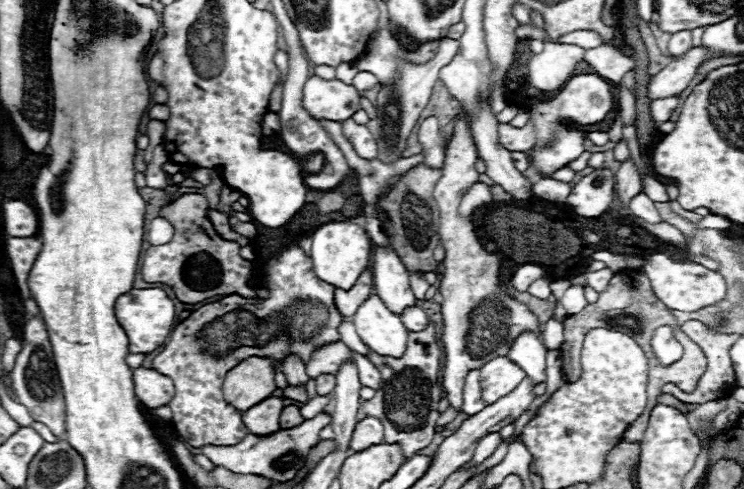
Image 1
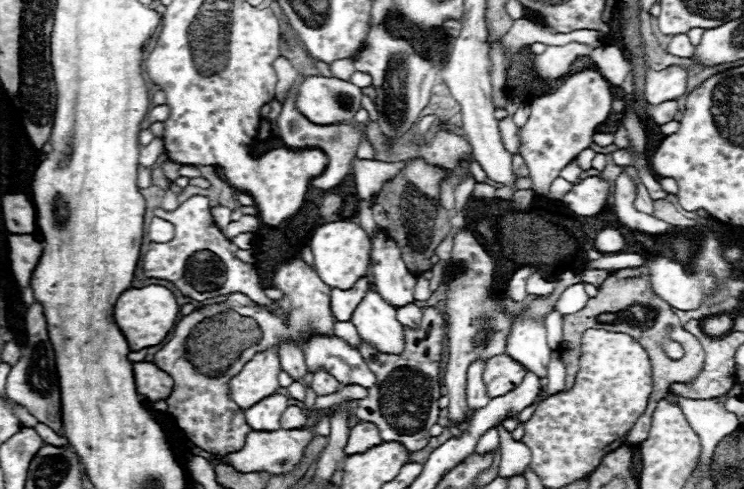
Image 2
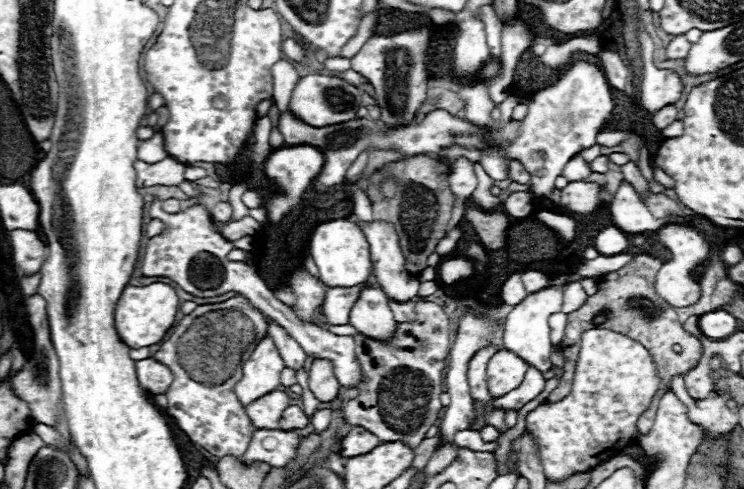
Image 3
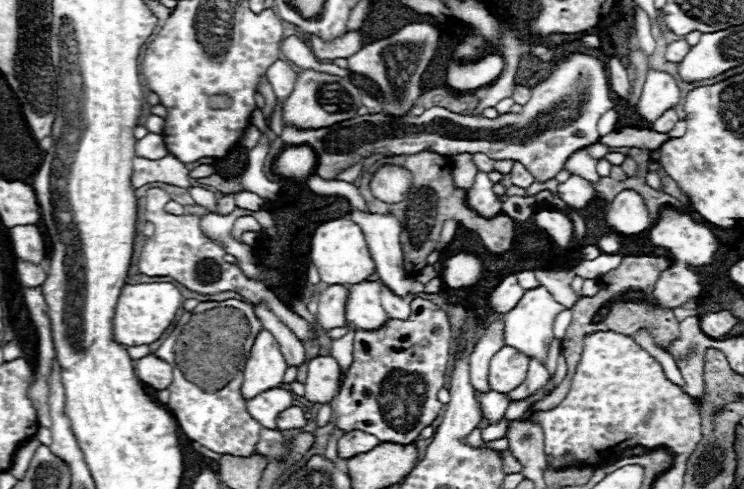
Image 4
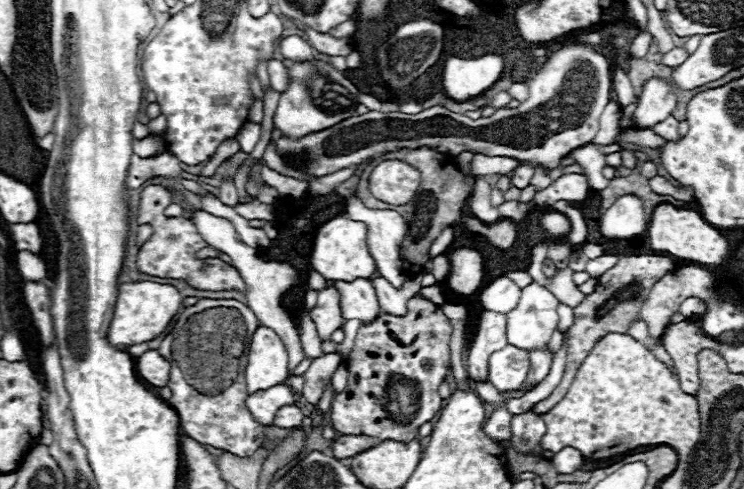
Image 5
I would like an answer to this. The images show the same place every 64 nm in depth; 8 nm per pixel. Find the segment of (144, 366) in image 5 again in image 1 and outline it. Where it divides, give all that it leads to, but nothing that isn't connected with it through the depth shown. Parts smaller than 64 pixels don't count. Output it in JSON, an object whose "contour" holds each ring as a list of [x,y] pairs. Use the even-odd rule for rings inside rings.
{"contour":[[[136,368],[134,370],[134,392],[144,408],[154,410],[172,400],[174,384],[168,376],[156,372],[154,368]]]}

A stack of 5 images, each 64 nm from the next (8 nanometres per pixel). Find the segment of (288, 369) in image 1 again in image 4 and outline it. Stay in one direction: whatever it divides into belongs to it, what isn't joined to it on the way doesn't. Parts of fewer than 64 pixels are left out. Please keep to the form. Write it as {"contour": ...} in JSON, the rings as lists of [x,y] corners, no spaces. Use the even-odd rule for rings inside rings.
{"contour":[[[254,306],[256,316],[262,320],[264,328],[272,332],[272,336],[278,340],[278,346],[282,348],[282,356],[288,366],[302,366],[306,362],[306,350],[302,342],[286,328],[266,306]]]}

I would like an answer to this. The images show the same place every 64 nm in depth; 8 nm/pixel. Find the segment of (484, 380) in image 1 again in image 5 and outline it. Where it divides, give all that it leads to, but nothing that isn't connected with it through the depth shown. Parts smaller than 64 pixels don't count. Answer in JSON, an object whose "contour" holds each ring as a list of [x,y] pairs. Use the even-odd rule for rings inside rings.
{"contour":[[[506,344],[506,348],[502,348],[490,356],[488,380],[492,382],[492,386],[498,392],[518,390],[522,386],[522,382],[526,380],[528,370],[530,370],[528,352]]]}

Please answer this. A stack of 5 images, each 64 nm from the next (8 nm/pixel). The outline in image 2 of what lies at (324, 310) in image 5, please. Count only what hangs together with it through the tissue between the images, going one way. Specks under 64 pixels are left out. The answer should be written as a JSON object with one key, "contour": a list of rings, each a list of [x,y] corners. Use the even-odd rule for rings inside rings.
{"contour":[[[366,276],[362,280],[358,280],[358,284],[354,284],[354,288],[350,288],[350,290],[334,288],[330,292],[330,308],[336,316],[336,320],[340,320],[340,322],[350,320],[354,314],[354,308],[362,302],[362,298],[366,296],[368,290],[370,290],[370,280]]]}

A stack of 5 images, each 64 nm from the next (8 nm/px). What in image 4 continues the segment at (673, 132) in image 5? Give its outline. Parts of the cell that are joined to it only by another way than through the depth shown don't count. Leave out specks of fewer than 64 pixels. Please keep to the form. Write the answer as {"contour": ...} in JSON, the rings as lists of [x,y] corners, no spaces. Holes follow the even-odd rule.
{"contour":[[[670,108],[670,112],[664,112],[658,120],[654,120],[652,130],[656,130],[656,132],[670,132],[676,122],[678,122],[678,116],[676,116],[674,108]]]}

